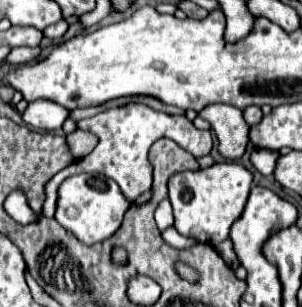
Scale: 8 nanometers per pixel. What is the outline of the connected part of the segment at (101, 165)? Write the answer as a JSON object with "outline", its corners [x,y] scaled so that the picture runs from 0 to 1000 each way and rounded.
{"outline":[[[424,336],[424,342],[384,349],[384,355],[358,355],[344,368],[325,368],[311,381],[272,388],[272,394],[258,394],[258,420],[311,433],[325,446],[325,472],[311,479],[305,498],[245,524],[238,537],[225,537],[219,550],[192,557],[172,577],[172,590],[152,609],[152,655],[146,655],[146,687],[139,687],[159,713],[172,713],[185,694],[185,648],[192,648],[185,622],[192,622],[199,596],[212,583],[225,583],[232,570],[258,570],[258,564],[338,564],[338,570],[377,583],[391,596],[404,635],[444,661],[464,635],[503,606],[507,547],[490,524],[490,485],[530,446],[556,446],[556,453],[583,459],[609,492],[623,492],[649,518],[682,511],[702,492],[695,427],[662,427],[616,381],[550,375],[536,362],[510,362],[503,349],[490,349],[477,336]]]}

